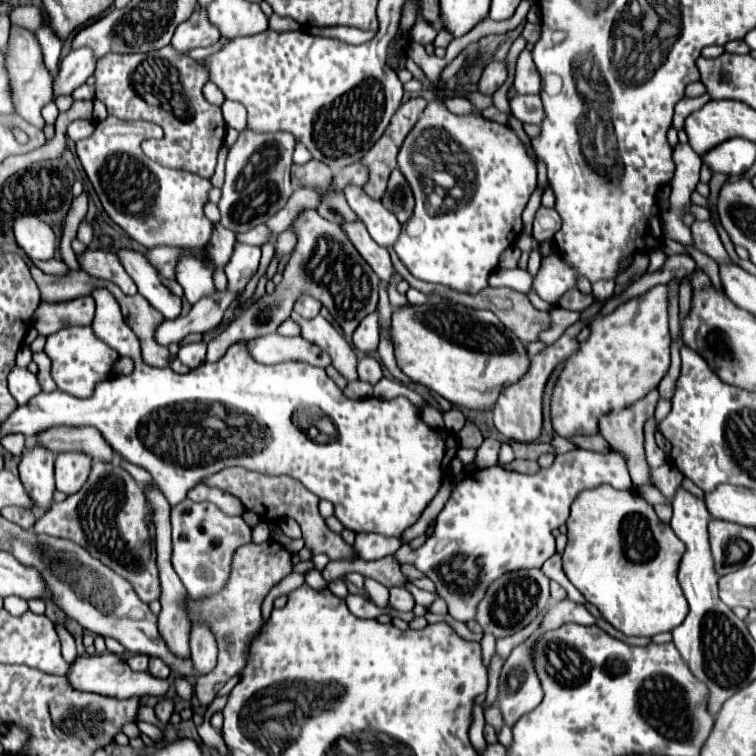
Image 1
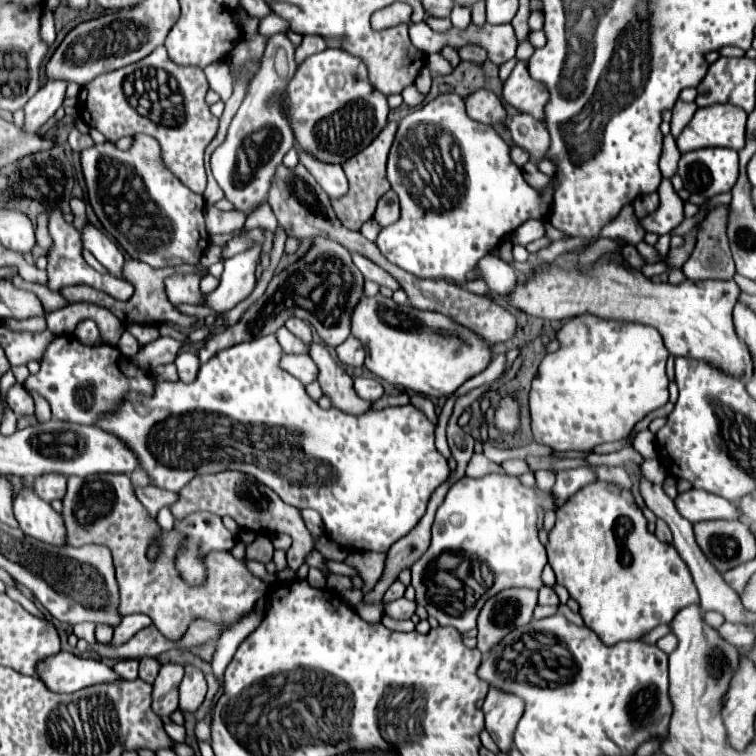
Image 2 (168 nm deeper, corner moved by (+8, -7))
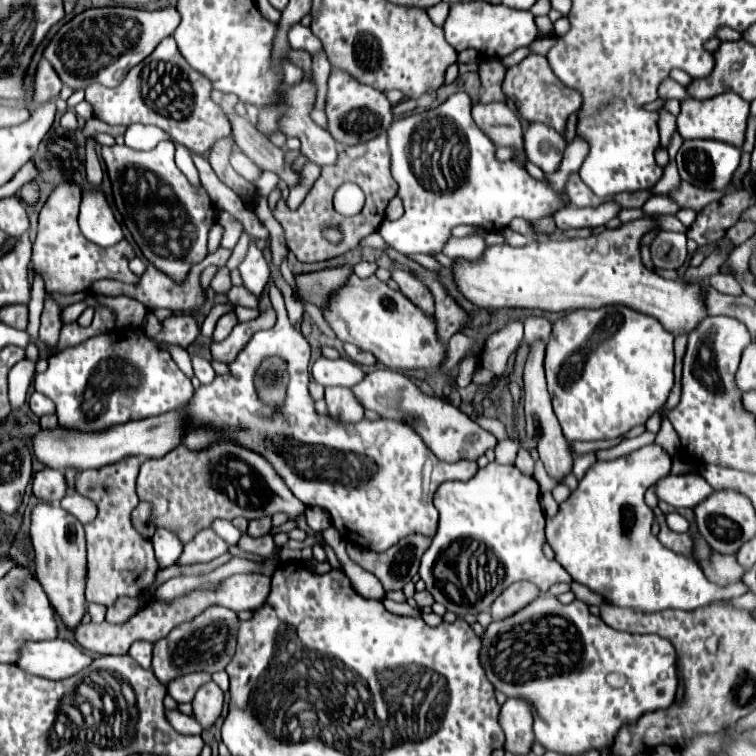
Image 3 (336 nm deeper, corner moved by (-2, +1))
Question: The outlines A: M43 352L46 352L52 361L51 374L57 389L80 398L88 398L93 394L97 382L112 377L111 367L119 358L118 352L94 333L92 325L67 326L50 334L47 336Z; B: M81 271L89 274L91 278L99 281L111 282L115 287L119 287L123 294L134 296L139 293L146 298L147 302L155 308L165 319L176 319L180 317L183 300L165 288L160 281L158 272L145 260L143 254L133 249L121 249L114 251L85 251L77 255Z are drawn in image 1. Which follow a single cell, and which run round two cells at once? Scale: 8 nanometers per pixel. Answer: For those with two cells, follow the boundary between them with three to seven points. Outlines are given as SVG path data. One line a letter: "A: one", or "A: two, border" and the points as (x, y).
A: one
B: two, border (116, 250), (117, 258), (135, 284), (138, 292)

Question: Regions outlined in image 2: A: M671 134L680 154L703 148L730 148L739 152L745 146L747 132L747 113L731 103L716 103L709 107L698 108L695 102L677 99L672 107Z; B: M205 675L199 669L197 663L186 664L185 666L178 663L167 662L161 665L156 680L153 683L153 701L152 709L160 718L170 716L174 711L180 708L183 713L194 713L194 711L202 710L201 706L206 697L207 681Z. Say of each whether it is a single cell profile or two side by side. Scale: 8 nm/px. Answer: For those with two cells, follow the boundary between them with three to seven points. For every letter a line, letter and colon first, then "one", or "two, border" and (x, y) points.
A: two, border (699, 108), (693, 113), (676, 138)
B: two, border (185, 666), (183, 676), (178, 685), (179, 707)

